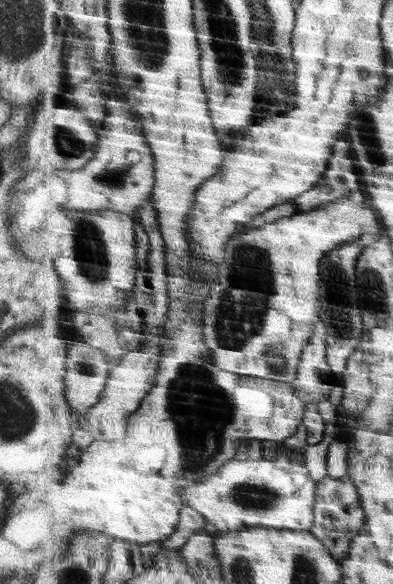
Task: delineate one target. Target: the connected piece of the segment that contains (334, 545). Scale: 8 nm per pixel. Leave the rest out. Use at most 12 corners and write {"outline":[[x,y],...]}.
{"outline":[[350,474],[319,481],[311,532],[340,561],[366,525]]}

